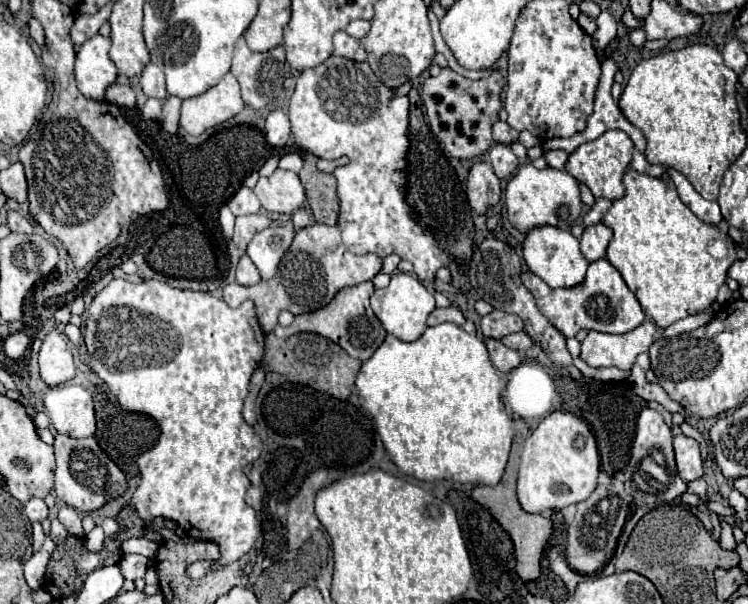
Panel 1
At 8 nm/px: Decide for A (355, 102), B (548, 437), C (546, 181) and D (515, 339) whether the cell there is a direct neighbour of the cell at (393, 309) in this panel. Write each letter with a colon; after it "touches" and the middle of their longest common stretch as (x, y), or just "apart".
A: touches (419, 279)
B: apart
C: apart
D: apart

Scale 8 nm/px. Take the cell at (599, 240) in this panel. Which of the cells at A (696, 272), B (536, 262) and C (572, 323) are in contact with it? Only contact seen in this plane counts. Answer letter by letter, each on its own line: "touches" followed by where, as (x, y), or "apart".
A: touches (610, 238)
B: touches (581, 251)
C: touches (597, 260)

